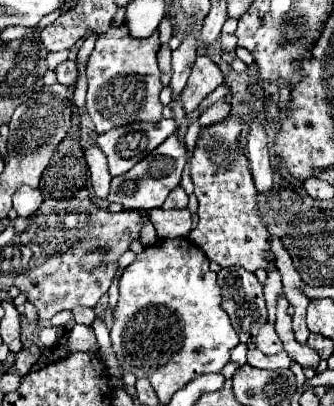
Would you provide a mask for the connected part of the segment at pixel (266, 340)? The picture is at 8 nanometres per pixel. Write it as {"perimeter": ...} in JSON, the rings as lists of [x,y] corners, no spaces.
{"perimeter":[[[267,321],[267,323],[265,323],[265,327],[261,327],[261,331],[259,331],[259,335],[257,335],[255,345],[257,345],[257,349],[259,349],[259,351],[263,351],[265,355],[275,355],[275,353],[279,353],[279,351],[283,349],[283,345],[281,345],[281,341],[279,341],[277,333],[275,333],[273,323],[269,323],[269,321]]]}

